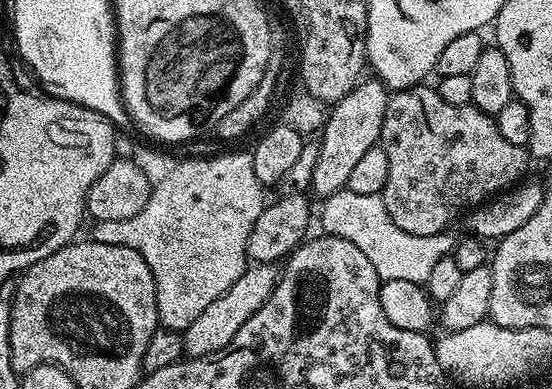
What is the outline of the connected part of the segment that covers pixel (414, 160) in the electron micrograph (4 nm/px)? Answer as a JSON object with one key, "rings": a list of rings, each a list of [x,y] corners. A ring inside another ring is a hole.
{"rings":[[[420,84],[407,90],[394,91],[387,99],[385,124],[381,124],[379,145],[385,156],[389,156],[389,180],[385,180],[383,199],[389,216],[397,228],[413,232],[413,236],[442,234],[455,217],[470,211],[492,195],[508,190],[524,177],[529,154],[524,147],[509,144],[501,136],[494,117],[481,111],[475,105],[458,106],[445,104],[434,85]]]}

